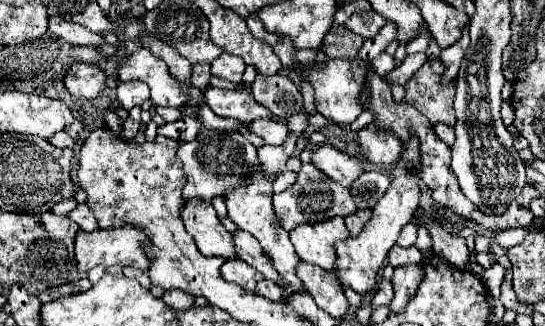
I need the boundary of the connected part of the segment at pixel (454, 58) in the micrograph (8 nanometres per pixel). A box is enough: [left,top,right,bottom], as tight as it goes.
[442,28,468,82]

